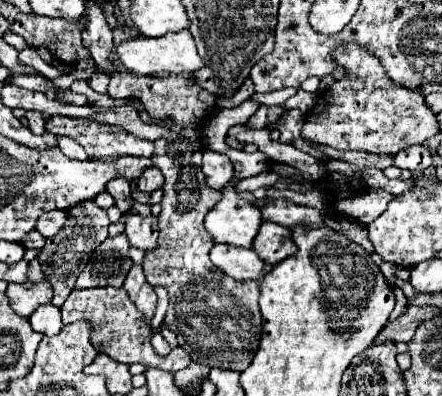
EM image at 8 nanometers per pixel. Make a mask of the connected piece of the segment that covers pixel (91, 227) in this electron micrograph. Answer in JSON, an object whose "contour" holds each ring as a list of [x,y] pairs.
{"contour":[[[85,200],[83,204],[75,204],[75,206],[67,208],[65,226],[75,228],[75,230],[59,230],[53,238],[49,238],[45,242],[45,246],[41,248],[41,252],[37,256],[37,260],[41,262],[41,270],[45,274],[45,280],[53,288],[53,298],[51,298],[53,306],[63,306],[65,298],[69,296],[69,292],[75,286],[77,276],[87,266],[87,260],[91,258],[95,248],[109,236],[107,234],[107,226],[109,224],[111,222],[107,218],[107,212],[103,208],[99,208],[93,200]]]}

